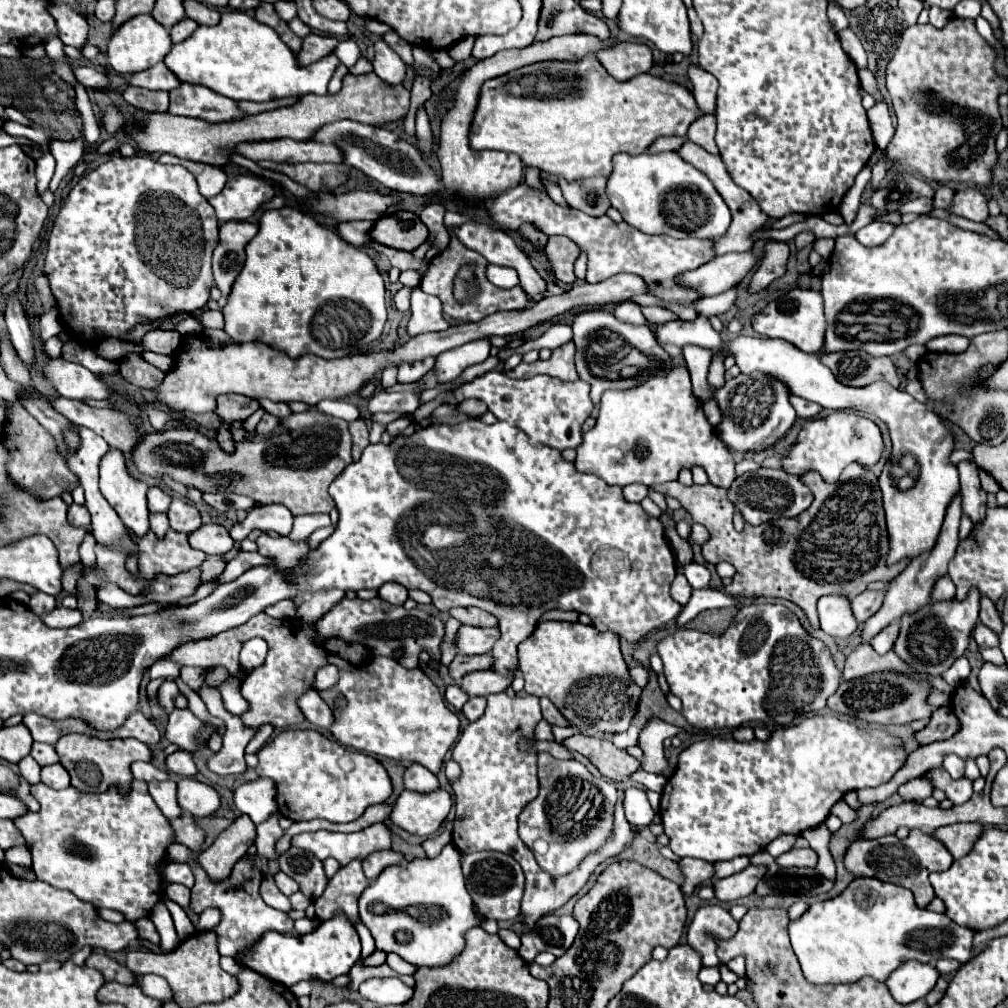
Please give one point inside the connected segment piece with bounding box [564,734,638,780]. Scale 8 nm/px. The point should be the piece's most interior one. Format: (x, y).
(612, 762)

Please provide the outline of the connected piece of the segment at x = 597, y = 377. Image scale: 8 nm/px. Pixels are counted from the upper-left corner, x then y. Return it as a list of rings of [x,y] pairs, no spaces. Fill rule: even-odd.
[[[588,310],[588,312],[580,312],[574,318],[572,330],[574,330],[574,344],[576,344],[576,370],[578,370],[580,380],[584,380],[584,382],[588,382],[592,386],[590,398],[592,398],[594,404],[600,402],[600,396],[606,390],[630,390],[630,388],[636,388],[642,382],[646,382],[646,376],[638,376],[638,378],[632,378],[632,380],[626,378],[626,382],[618,382],[618,384],[612,382],[610,372],[614,372],[614,364],[620,362],[626,356],[628,346],[634,346],[642,354],[652,356],[654,360],[658,360],[662,364],[660,366],[662,372],[670,372],[670,368],[672,368],[672,356],[656,342],[654,334],[646,326],[622,324],[608,310]]]

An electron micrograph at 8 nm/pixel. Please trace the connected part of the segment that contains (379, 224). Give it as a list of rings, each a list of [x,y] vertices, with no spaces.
[[[398,210],[396,214],[378,218],[368,236],[390,248],[416,250],[428,238],[428,228],[416,214]]]

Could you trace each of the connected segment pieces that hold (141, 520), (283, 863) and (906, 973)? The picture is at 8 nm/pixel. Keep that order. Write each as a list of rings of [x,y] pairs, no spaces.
[[[110,450],[102,458],[100,492],[134,536],[140,538],[150,530],[146,506],[148,486],[126,472],[126,460],[118,450]]]
[[[290,846],[290,850],[286,850],[284,854],[276,854],[276,862],[280,864],[282,872],[286,872],[300,884],[300,892],[304,896],[314,900],[324,892],[328,878],[324,874],[322,860],[318,860],[308,850]]]
[[[904,962],[898,970],[894,970],[894,974],[890,974],[886,986],[896,1002],[910,1004],[924,998],[934,988],[938,978],[938,970],[930,964]]]

